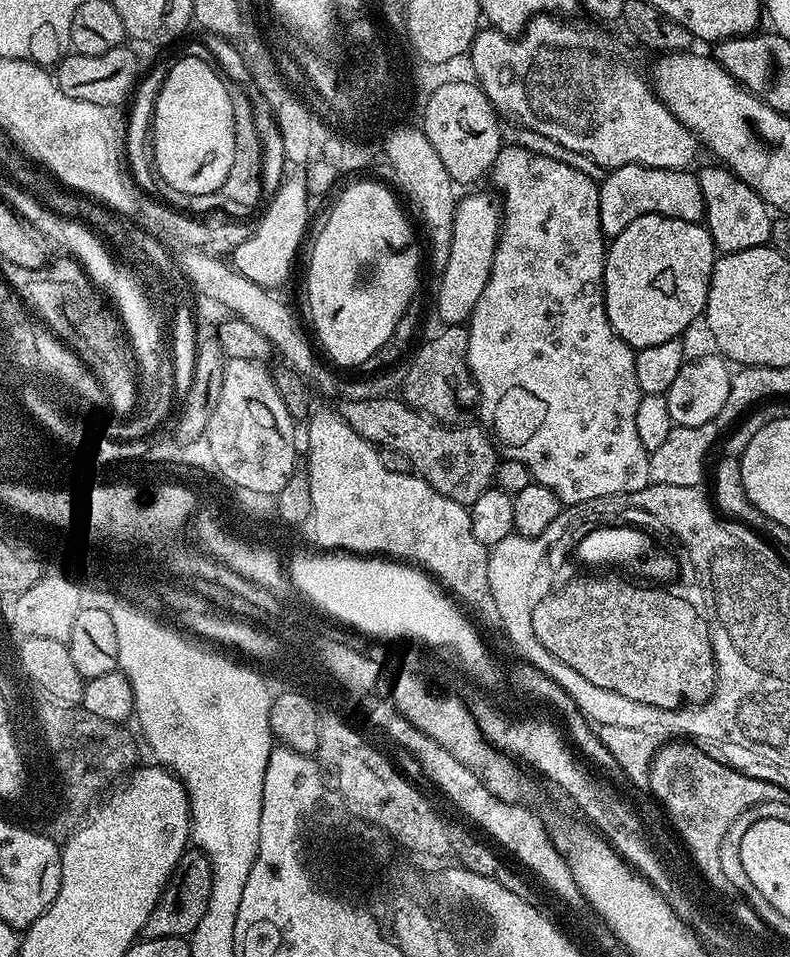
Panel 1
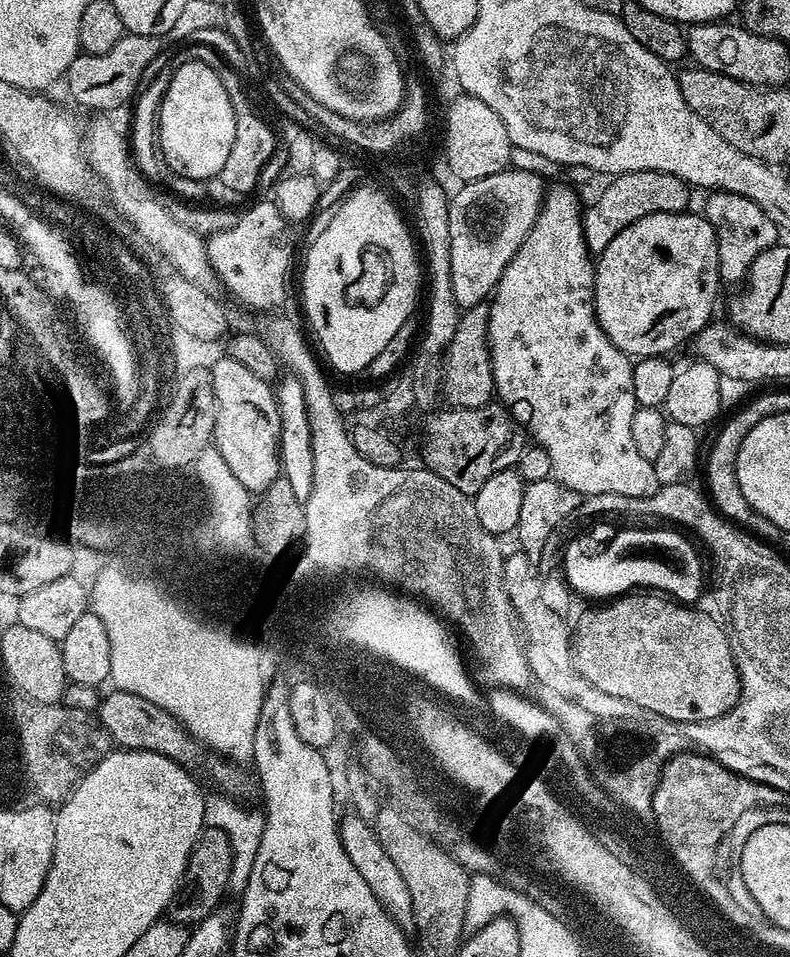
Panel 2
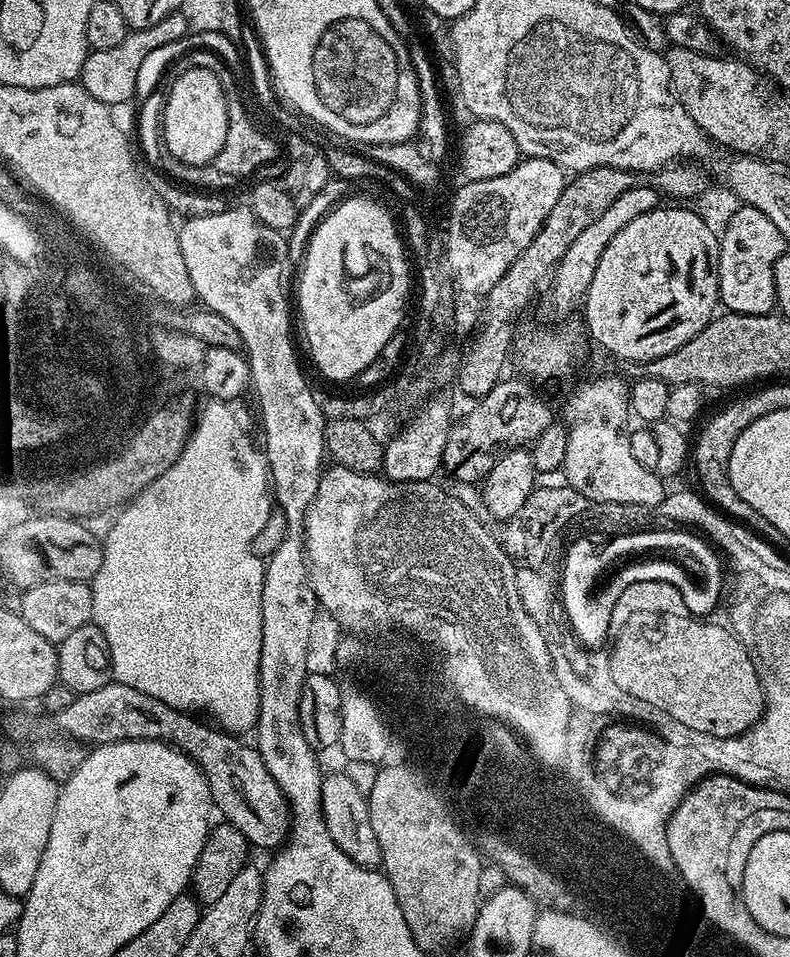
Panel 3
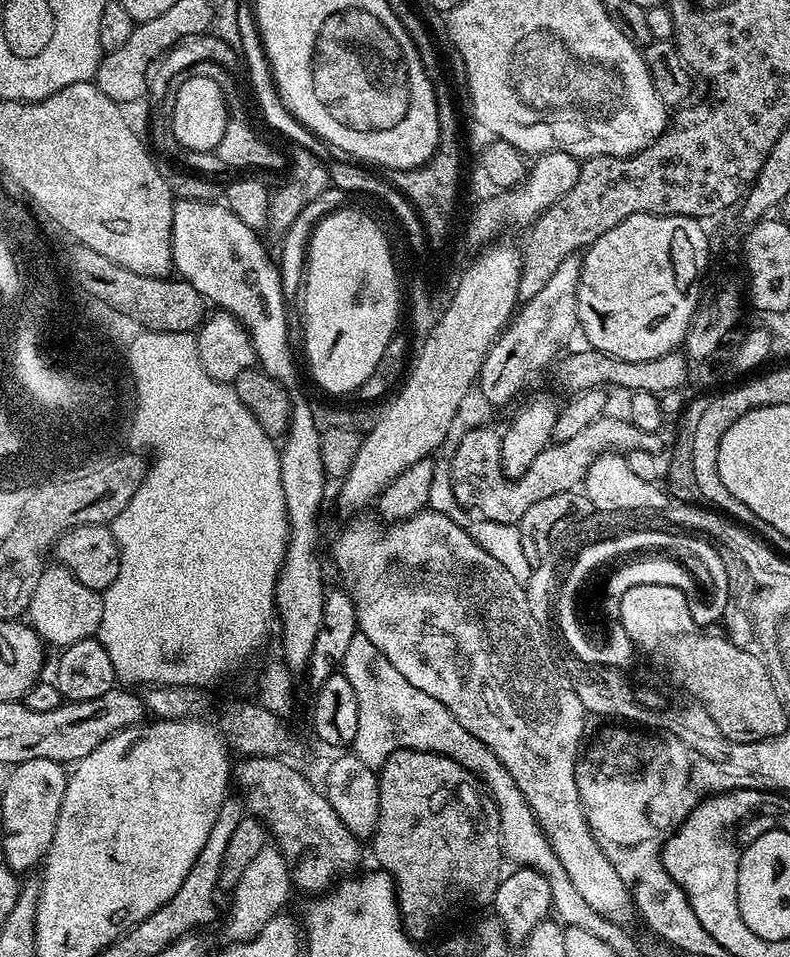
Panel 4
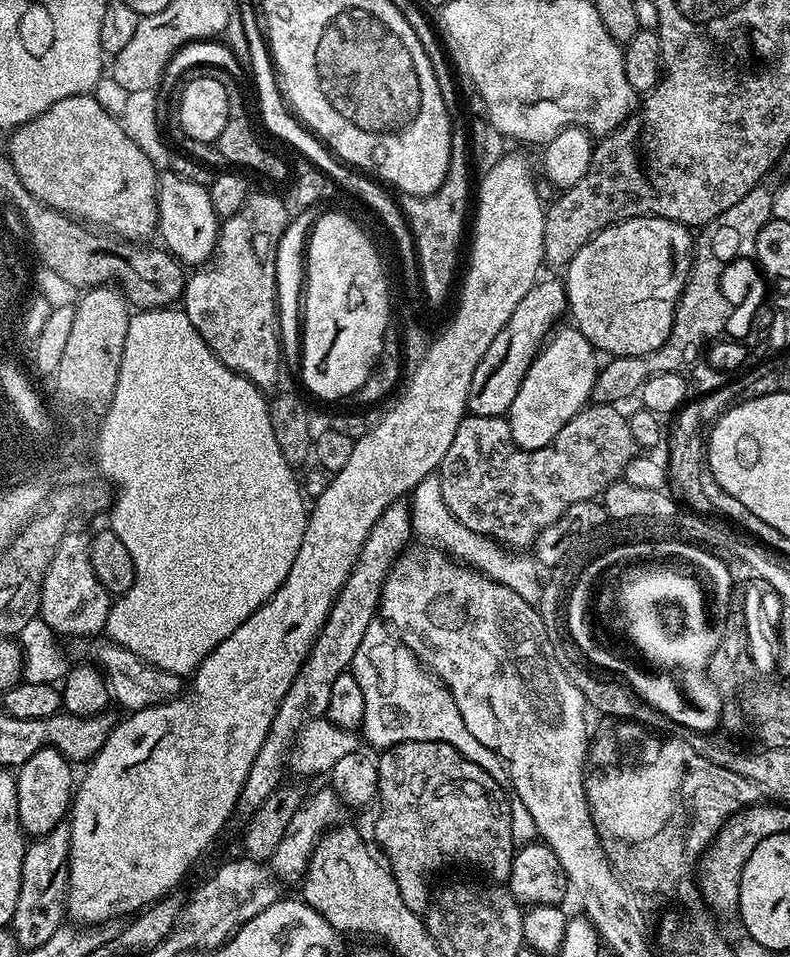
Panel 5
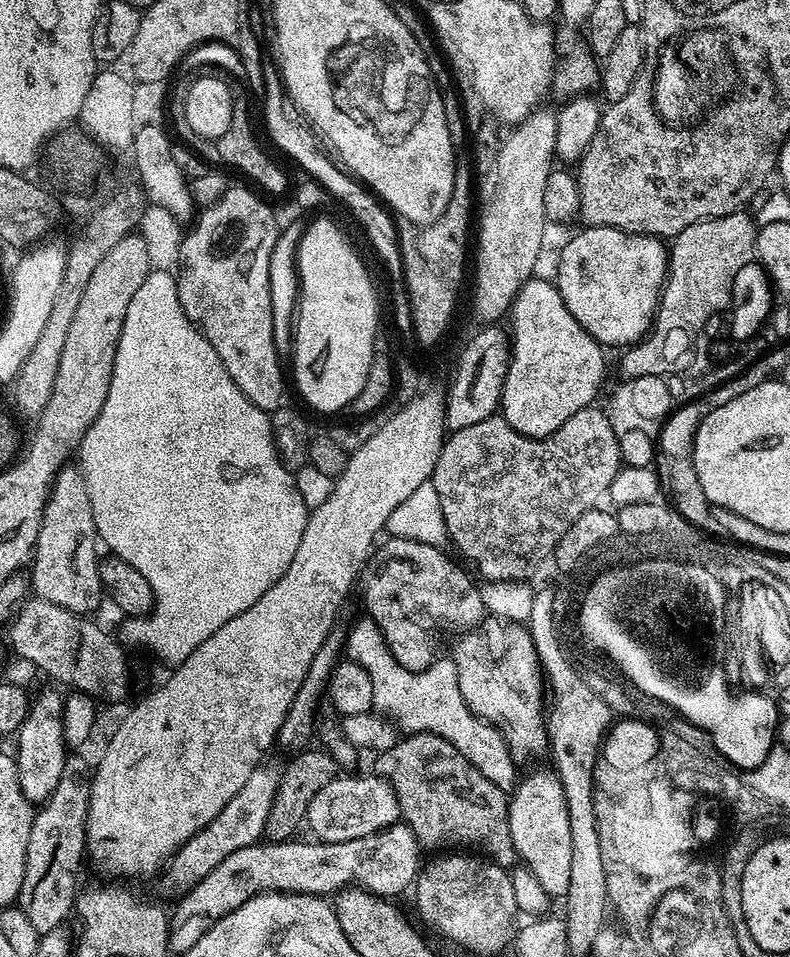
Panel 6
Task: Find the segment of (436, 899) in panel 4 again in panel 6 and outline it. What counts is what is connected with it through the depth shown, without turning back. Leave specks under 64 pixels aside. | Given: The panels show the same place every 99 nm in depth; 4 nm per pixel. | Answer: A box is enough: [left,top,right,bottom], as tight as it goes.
[375,732,517,866]

